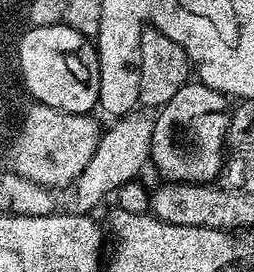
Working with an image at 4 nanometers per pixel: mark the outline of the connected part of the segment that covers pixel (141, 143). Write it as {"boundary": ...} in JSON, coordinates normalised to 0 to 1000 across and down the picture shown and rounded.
{"boundary":[[[508,419],[476,426],[453,445],[441,474],[413,482],[394,504],[370,574],[354,581],[350,607],[303,658],[283,691],[291,706],[287,768],[315,787],[346,787],[425,713],[445,717],[484,676],[531,665],[563,625],[567,603],[587,599],[598,570],[598,460],[602,430],[535,426]]]}

